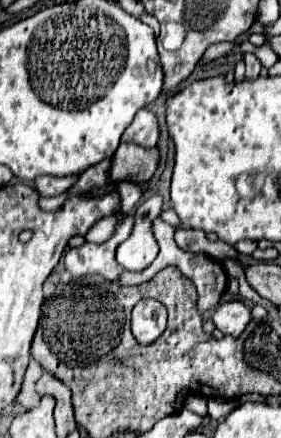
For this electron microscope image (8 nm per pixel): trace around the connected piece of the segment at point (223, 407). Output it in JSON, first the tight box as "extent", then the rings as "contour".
{"extent":[208,399,238,419],"contour":[[[210,399],[208,401],[208,413],[212,415],[212,419],[224,419],[234,407],[238,405],[238,401],[234,399]]]}

